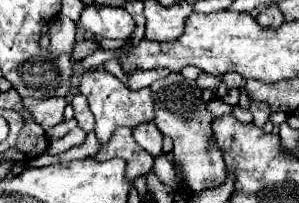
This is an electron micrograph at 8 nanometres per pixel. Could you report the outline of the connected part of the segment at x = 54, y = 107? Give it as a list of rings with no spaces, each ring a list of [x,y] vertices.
[[[26,99],[24,105],[30,109],[32,117],[44,127],[50,129],[58,123],[64,121],[64,107],[66,107],[66,99]]]

